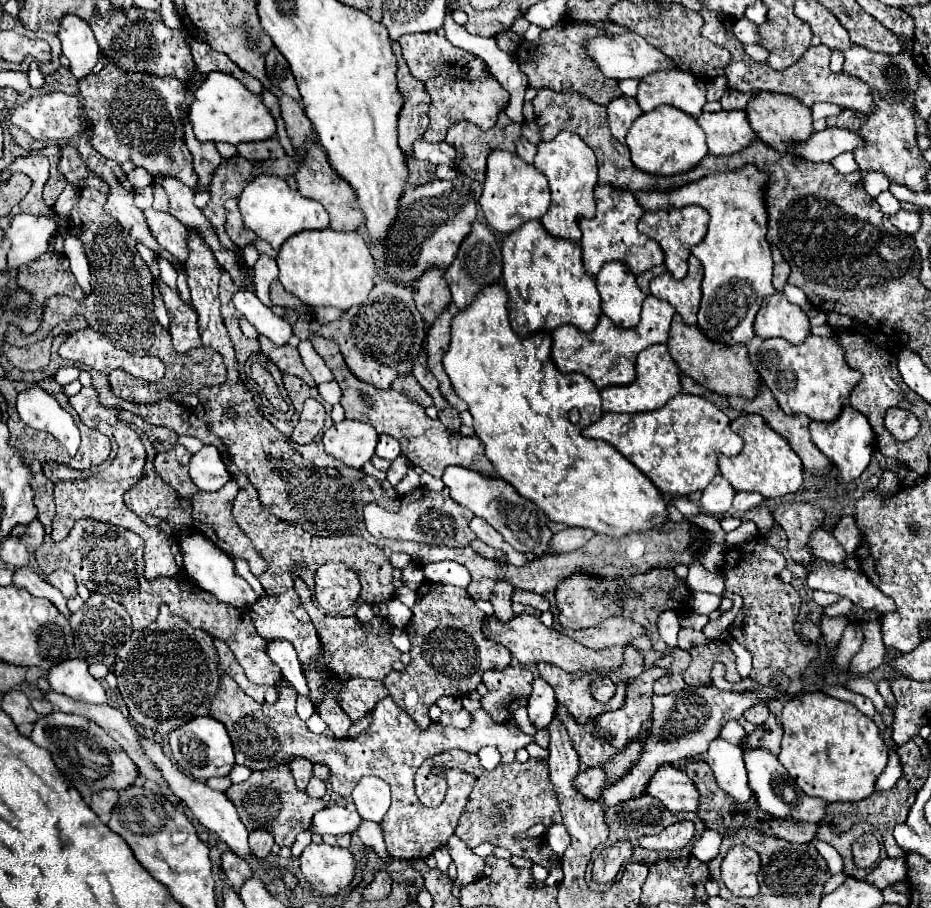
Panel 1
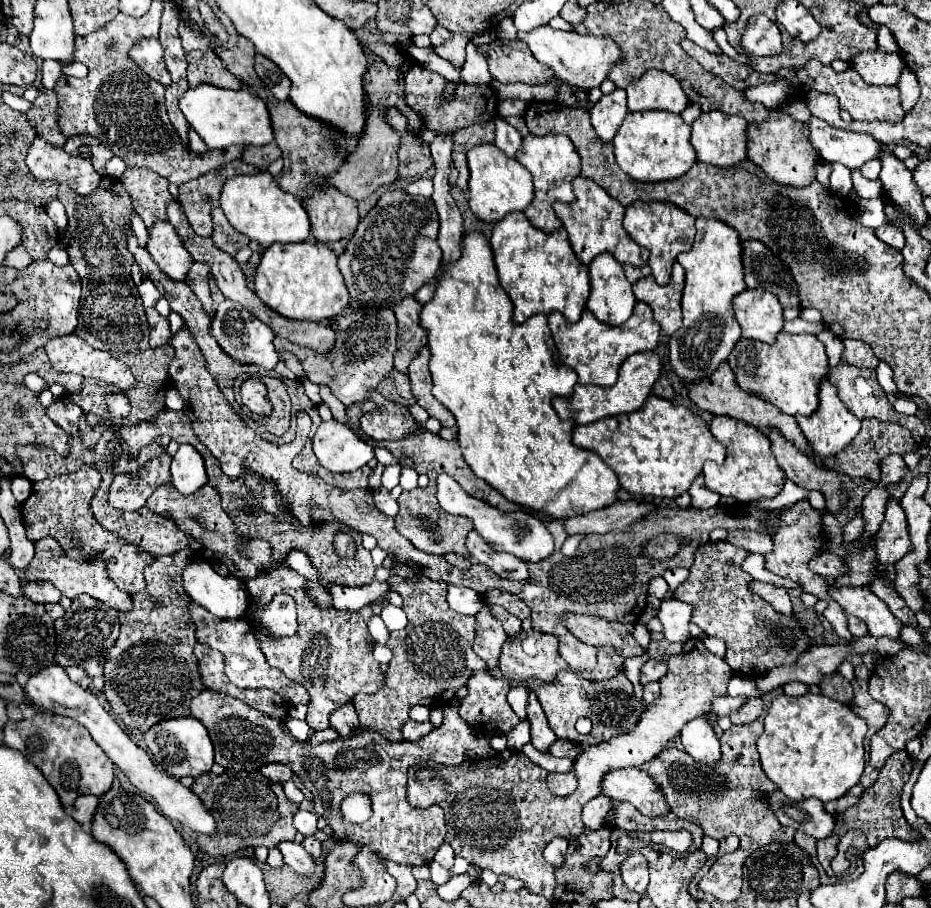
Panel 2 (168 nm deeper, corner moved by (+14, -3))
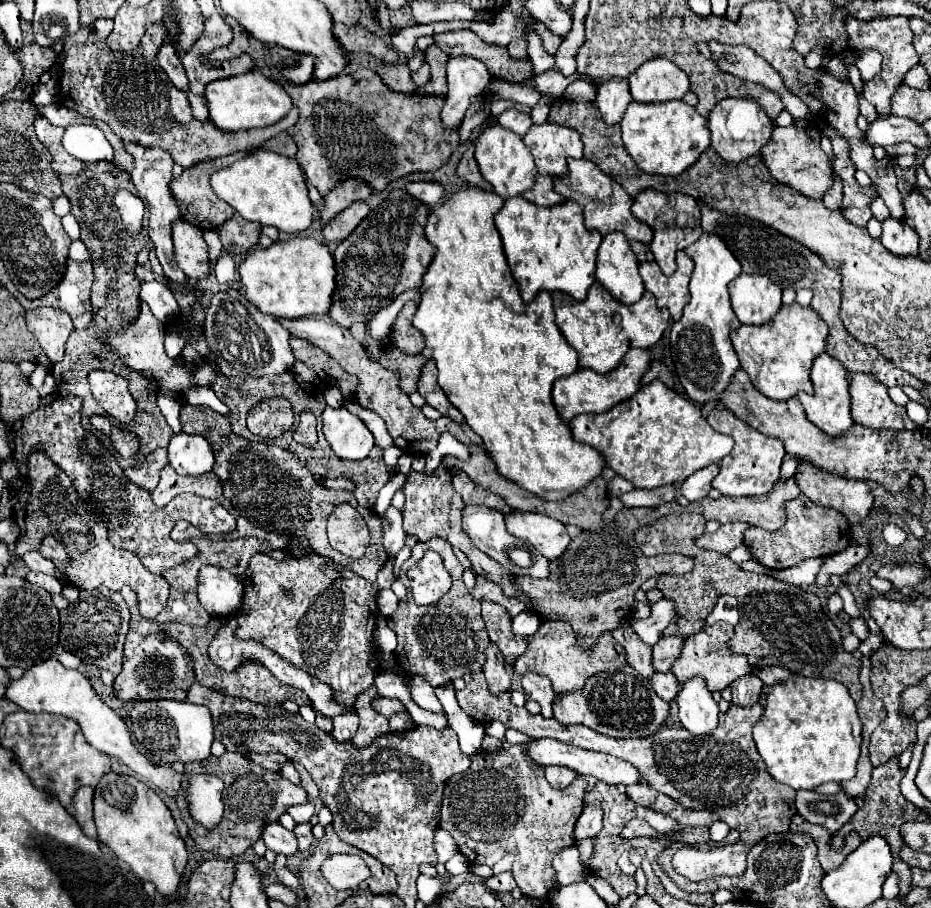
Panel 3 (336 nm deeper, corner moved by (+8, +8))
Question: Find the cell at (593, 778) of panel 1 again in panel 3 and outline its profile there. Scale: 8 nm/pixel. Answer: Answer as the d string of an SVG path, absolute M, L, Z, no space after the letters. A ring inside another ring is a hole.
M547 766L545 778L553 788L567 788L577 778L577 772L571 772L571 768L565 766Z

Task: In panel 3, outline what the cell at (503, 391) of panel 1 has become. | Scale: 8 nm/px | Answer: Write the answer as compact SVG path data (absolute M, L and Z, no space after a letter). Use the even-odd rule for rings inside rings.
M463 186L459 188L451 198L443 200L439 206L431 208L429 210L429 216L427 216L427 226L425 226L425 238L435 246L435 256L423 276L423 286L421 286L421 300L419 300L419 306L417 306L417 312L413 316L413 326L423 334L423 340L425 340L425 348L431 352L437 368L439 368L439 386L443 388L443 392L447 394L449 402L465 416L465 422L471 426L471 430L475 434L479 434L485 442L485 450L487 454L491 456L491 460L497 464L497 470L499 474L507 476L509 480L515 480L521 488L529 490L529 492L535 492L537 496L541 498L547 498L547 500L561 500L565 496L569 496L571 492L577 492L579 488L583 488L585 484L589 484L595 476L601 474L601 468L605 466L603 462L603 456L587 446L587 444L581 444L581 442L575 442L571 438L571 432L569 432L569 426L565 422L559 420L559 414L555 412L555 406L553 406L553 400L551 400L551 386L557 378L563 378L563 376L569 376L573 372L579 370L579 364L577 364L577 352L567 344L567 340L561 336L557 324L555 324L555 312L553 312L553 300L551 300L551 294L549 292L539 292L535 296L533 302L525 304L521 300L521 294L519 294L519 288L515 284L515 278L511 276L511 270L507 266L507 260L505 260L505 254L503 254L503 244L501 244L501 236L493 224L493 216L497 210L501 210L501 206L505 204L505 200L497 194L491 194L491 192L485 192L485 190L479 190L475 186Z

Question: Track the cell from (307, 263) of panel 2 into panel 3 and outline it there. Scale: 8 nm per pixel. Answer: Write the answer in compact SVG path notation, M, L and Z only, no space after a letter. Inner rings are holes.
M293 236L283 242L273 242L269 248L255 248L239 264L239 284L245 298L263 314L273 318L303 318L327 314L331 294L335 290L335 260L329 248L313 238Z

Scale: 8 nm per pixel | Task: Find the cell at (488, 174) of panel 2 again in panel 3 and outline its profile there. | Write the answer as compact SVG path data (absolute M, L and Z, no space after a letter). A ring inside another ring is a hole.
M493 124L493 126L481 130L481 134L475 140L475 160L479 164L483 178L505 200L511 196L519 196L525 190L533 188L537 168L533 164L533 156L529 152L529 148L523 144L523 138L519 134L513 134L511 130L501 128L499 124Z

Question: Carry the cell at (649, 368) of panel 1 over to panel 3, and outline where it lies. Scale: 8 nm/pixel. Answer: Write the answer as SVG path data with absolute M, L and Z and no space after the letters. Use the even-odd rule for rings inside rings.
M631 348L623 356L621 364L615 370L611 370L609 374L595 374L593 370L579 368L575 374L569 374L565 378L555 380L555 384L553 384L553 404L555 404L561 420L569 422L577 414L601 414L601 412L607 412L611 406L631 398L639 390L641 376L643 376L643 372L649 370L649 362L651 362L649 350Z

